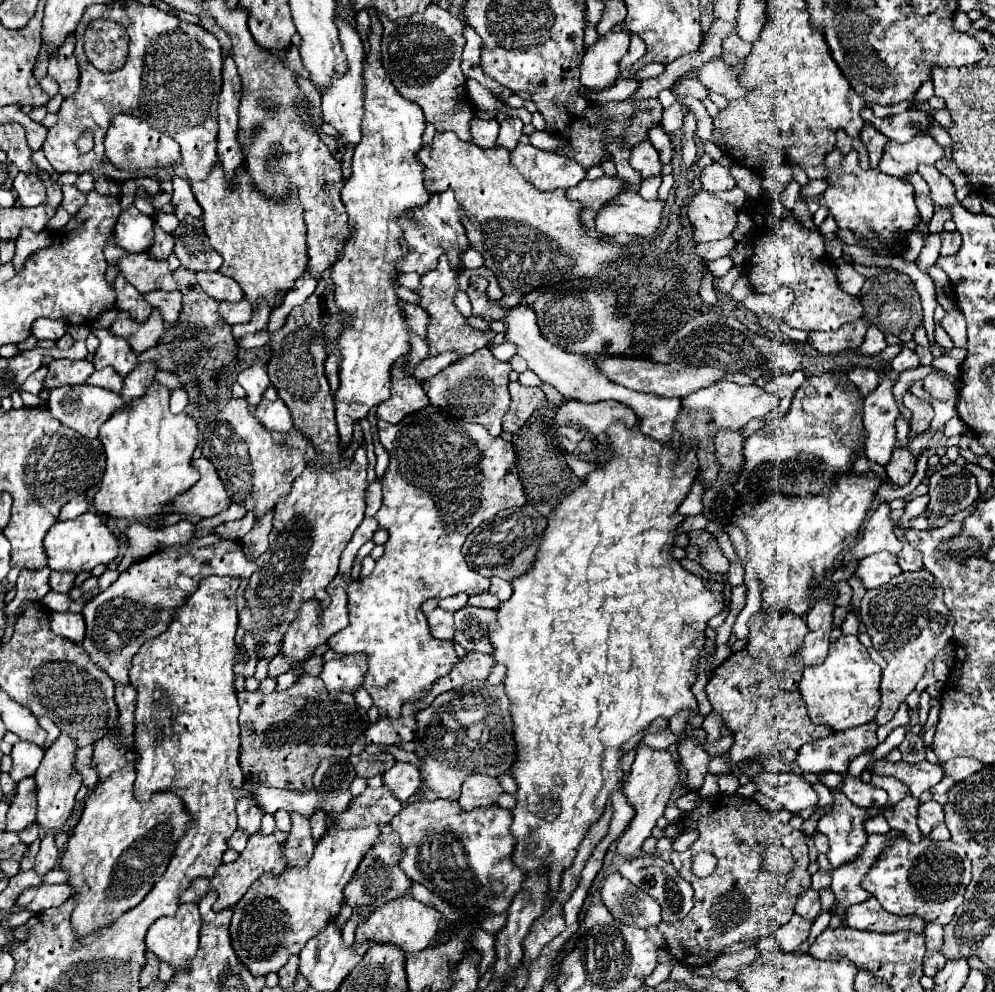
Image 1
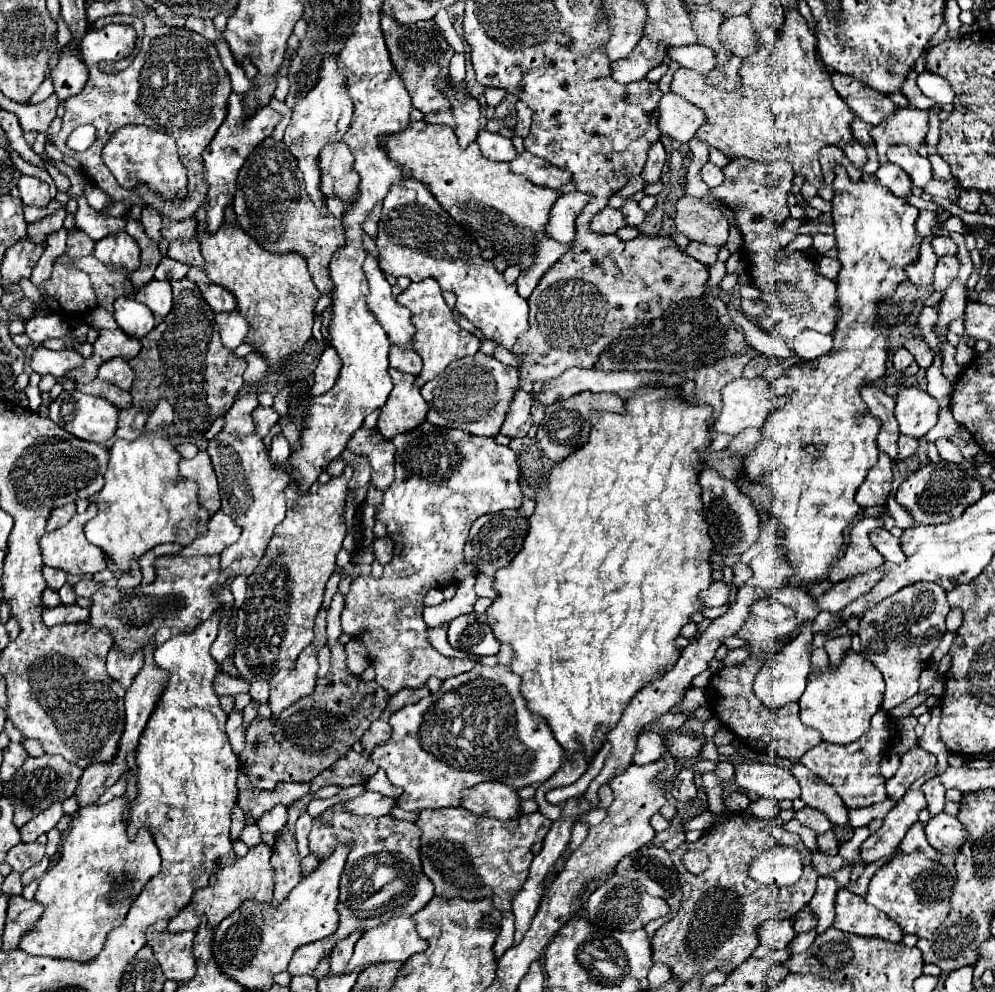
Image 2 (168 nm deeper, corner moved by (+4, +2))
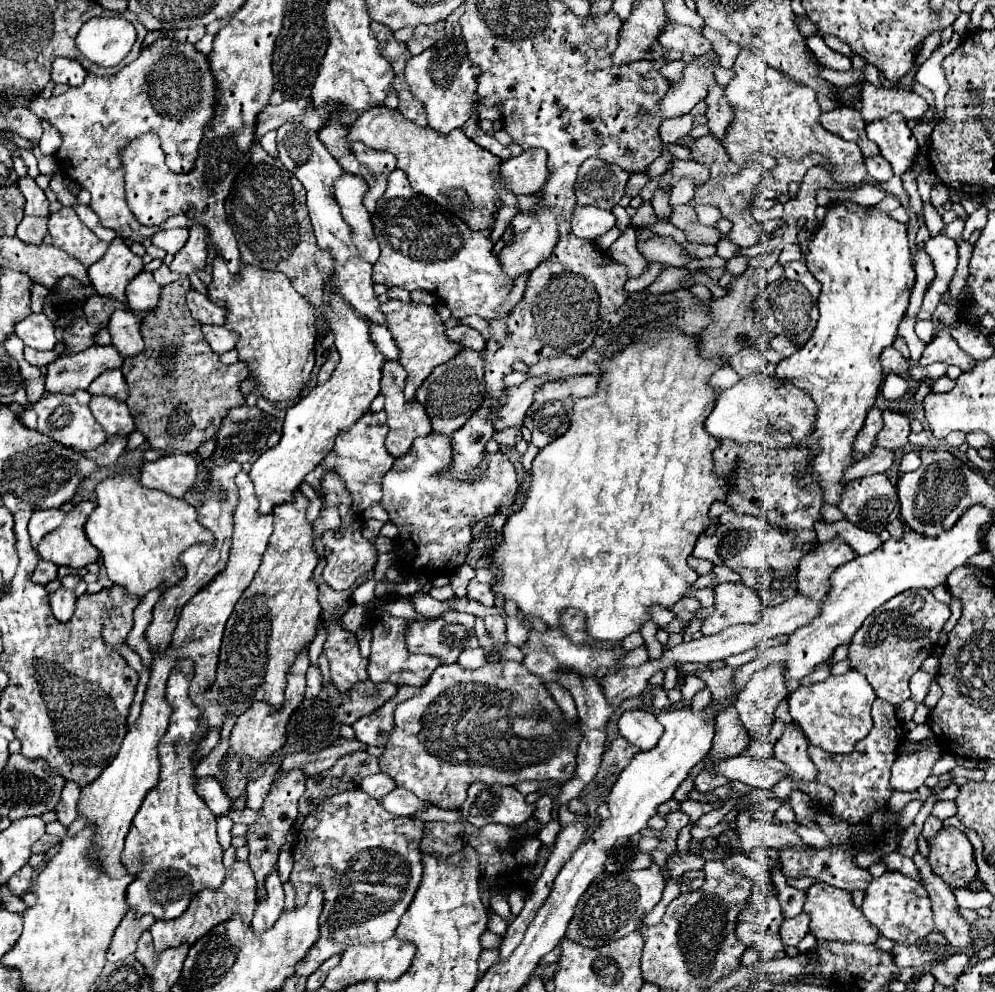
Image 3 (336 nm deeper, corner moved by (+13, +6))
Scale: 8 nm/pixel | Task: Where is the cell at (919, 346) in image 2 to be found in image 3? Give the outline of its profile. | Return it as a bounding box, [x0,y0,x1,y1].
[919,329,975,371]

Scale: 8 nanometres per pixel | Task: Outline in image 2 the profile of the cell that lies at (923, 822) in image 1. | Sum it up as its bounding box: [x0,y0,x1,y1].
[926,813,968,855]

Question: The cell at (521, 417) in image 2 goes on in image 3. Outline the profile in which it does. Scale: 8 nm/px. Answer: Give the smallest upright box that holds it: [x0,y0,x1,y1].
[493,427,523,445]

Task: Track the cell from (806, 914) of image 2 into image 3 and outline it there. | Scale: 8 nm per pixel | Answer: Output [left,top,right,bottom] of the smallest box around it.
[781,913,809,947]

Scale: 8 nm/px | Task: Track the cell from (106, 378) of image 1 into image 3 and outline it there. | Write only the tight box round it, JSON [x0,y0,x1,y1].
[91,397,135,437]

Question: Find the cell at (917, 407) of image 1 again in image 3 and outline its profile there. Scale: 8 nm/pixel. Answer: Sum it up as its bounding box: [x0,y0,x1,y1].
[845,447,895,481]

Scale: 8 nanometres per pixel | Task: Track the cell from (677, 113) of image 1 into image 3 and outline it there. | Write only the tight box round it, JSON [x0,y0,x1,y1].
[659,113,695,143]

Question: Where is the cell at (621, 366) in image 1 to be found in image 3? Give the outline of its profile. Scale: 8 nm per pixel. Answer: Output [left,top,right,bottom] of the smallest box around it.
[495,377,549,429]

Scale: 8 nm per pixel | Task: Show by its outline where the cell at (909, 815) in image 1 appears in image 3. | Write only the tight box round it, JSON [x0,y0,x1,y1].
[913,851,971,951]

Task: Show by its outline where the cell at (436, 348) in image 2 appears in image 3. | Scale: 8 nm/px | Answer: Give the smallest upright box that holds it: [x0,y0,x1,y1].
[381,299,463,401]

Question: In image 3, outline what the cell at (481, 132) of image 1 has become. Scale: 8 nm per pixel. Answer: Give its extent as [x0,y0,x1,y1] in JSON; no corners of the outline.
[405,27,479,135]

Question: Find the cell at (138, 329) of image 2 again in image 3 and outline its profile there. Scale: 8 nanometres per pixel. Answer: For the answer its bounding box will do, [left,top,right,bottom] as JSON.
[109,309,143,357]

